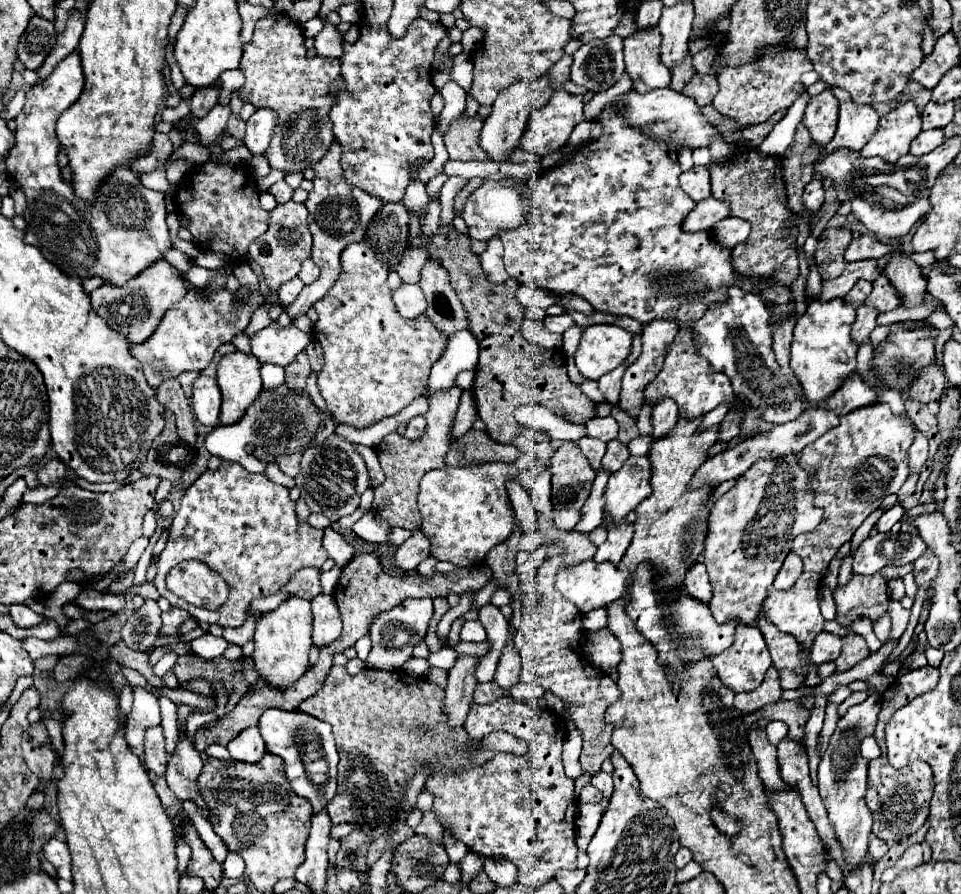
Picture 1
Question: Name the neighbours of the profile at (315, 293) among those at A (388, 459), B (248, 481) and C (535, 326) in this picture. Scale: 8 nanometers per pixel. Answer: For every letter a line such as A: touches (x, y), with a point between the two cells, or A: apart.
A: apart
B: apart
C: apart

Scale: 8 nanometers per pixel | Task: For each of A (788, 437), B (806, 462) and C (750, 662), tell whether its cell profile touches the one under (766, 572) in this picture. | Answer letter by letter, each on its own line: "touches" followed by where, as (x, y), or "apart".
A: touches (767, 458)
B: touches (813, 502)
C: touches (746, 624)

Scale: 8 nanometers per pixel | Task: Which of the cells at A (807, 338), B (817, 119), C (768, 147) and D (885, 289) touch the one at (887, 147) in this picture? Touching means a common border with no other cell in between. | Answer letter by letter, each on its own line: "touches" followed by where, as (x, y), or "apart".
A: apart
B: apart
C: apart
D: apart

